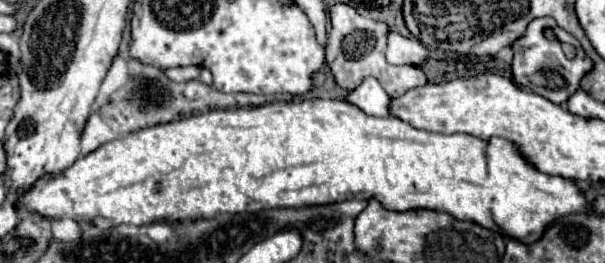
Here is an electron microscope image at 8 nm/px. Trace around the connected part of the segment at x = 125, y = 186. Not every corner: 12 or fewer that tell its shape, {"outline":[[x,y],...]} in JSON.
{"outline":[[307,99],[145,127],[19,209],[377,199],[513,239],[587,211],[505,139]]}

